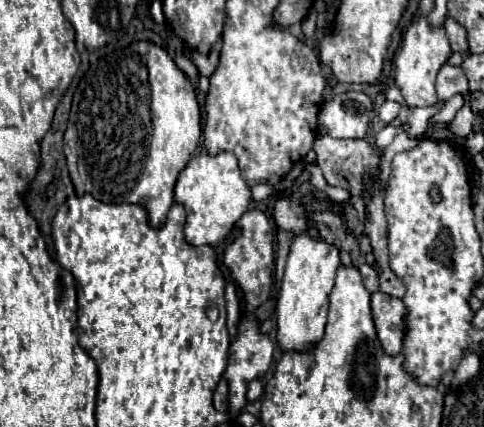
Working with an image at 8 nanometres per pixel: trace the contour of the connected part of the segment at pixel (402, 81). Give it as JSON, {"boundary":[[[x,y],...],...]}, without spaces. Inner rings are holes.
{"boundary":[[[419,17],[413,21],[401,41],[401,49],[395,57],[395,85],[401,89],[405,105],[409,107],[427,107],[435,105],[435,77],[441,65],[451,57],[451,47],[447,41],[447,33],[443,25],[431,25],[427,17]]]}

